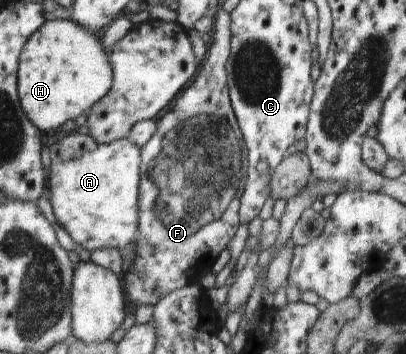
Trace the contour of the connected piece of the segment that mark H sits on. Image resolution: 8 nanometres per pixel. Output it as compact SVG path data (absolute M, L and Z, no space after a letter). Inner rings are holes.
M72 19L45 20L25 42L19 57L16 74L20 104L29 121L40 131L59 129L69 119L77 119L83 112L87 113L95 102L107 95L112 86L112 67L101 39Z

